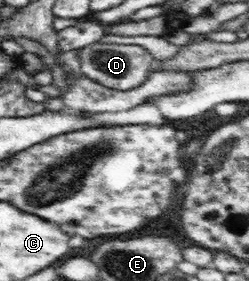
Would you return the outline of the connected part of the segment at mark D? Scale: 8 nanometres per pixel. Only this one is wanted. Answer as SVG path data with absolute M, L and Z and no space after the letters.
M93 43L80 49L81 72L105 88L128 91L141 86L151 73L154 56L142 46Z

